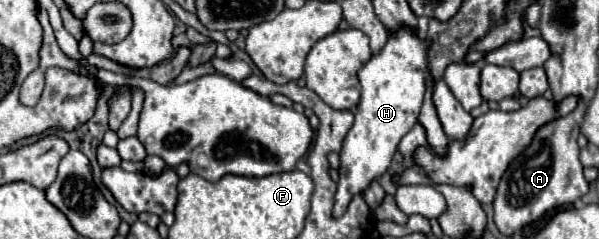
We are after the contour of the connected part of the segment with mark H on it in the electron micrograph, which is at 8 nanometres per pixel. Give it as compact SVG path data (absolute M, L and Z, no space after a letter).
M399 30L397 34L391 34L385 48L359 70L361 100L357 104L355 122L339 152L341 166L333 206L335 218L345 214L353 196L363 194L373 180L389 170L399 140L417 124L425 94L425 78L429 74L427 46L429 44L411 30Z

